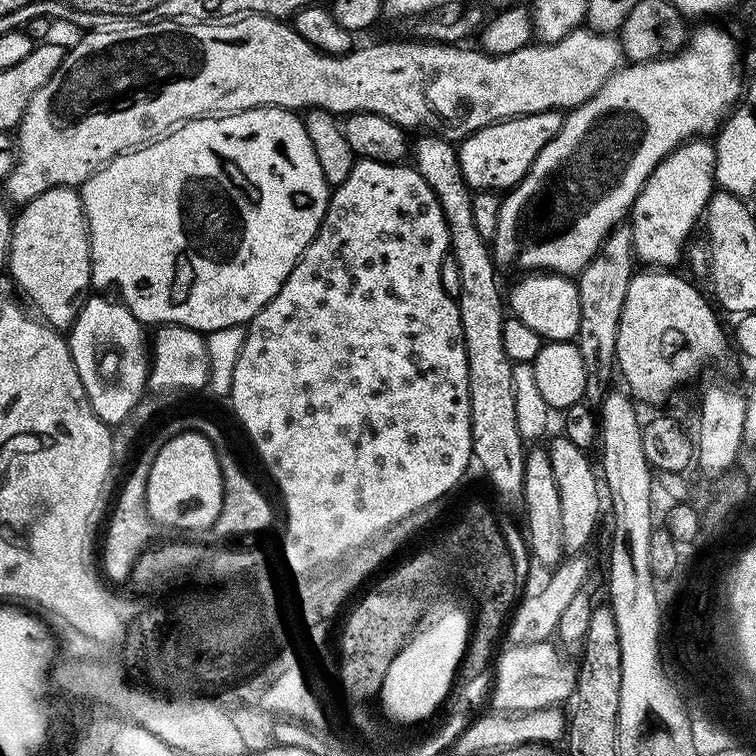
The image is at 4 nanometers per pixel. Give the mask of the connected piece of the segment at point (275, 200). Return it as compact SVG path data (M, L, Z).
M251 108L245 112L230 112L189 120L150 144L134 148L131 152L122 152L107 164L103 164L83 184L79 193L84 203L84 216L88 220L92 284L100 287L97 288L100 290L117 288L120 291L119 299L141 325L181 324L194 329L195 332L207 334L222 330L226 326L247 325L249 320L253 320L260 313L262 306L266 306L266 302L270 302L270 298L274 298L274 294L282 290L286 278L290 278L290 270L294 270L294 266L300 261L320 228L328 209L330 185L322 174L322 166L318 166L318 158L304 129L303 119L295 111L286 108Z

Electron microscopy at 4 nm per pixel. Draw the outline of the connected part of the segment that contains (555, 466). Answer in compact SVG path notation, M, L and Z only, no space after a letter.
M563 434L548 448L548 468L552 471L554 490L559 495L562 508L562 546L565 553L580 554L592 540L596 523L600 520L600 500L602 504L602 484L597 469L588 461L589 453L574 446Z

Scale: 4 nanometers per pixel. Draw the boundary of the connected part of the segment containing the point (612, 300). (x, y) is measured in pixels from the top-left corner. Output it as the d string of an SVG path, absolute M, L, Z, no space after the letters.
M617 226L608 233L596 257L578 273L576 289L580 321L574 342L582 354L582 362L586 362L589 381L604 380L614 372L618 346L618 322L622 318L626 290L634 275L632 264L634 265L632 229L628 226Z

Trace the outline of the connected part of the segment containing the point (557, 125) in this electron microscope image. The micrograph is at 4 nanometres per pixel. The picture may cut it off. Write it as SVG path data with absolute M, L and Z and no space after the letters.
M539 112L515 116L512 120L499 120L496 124L472 132L459 141L460 169L469 188L473 190L511 190L530 170L534 158L542 154L542 146L558 134L564 125L565 113Z

